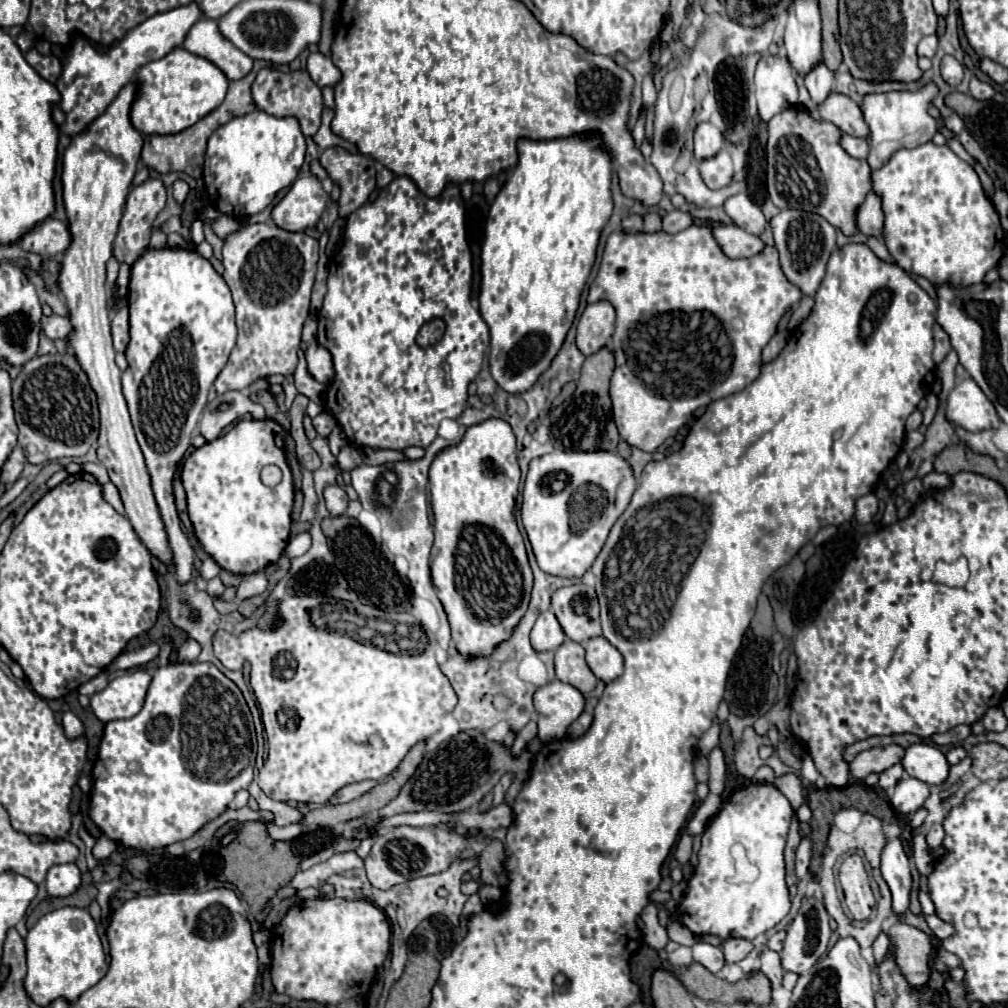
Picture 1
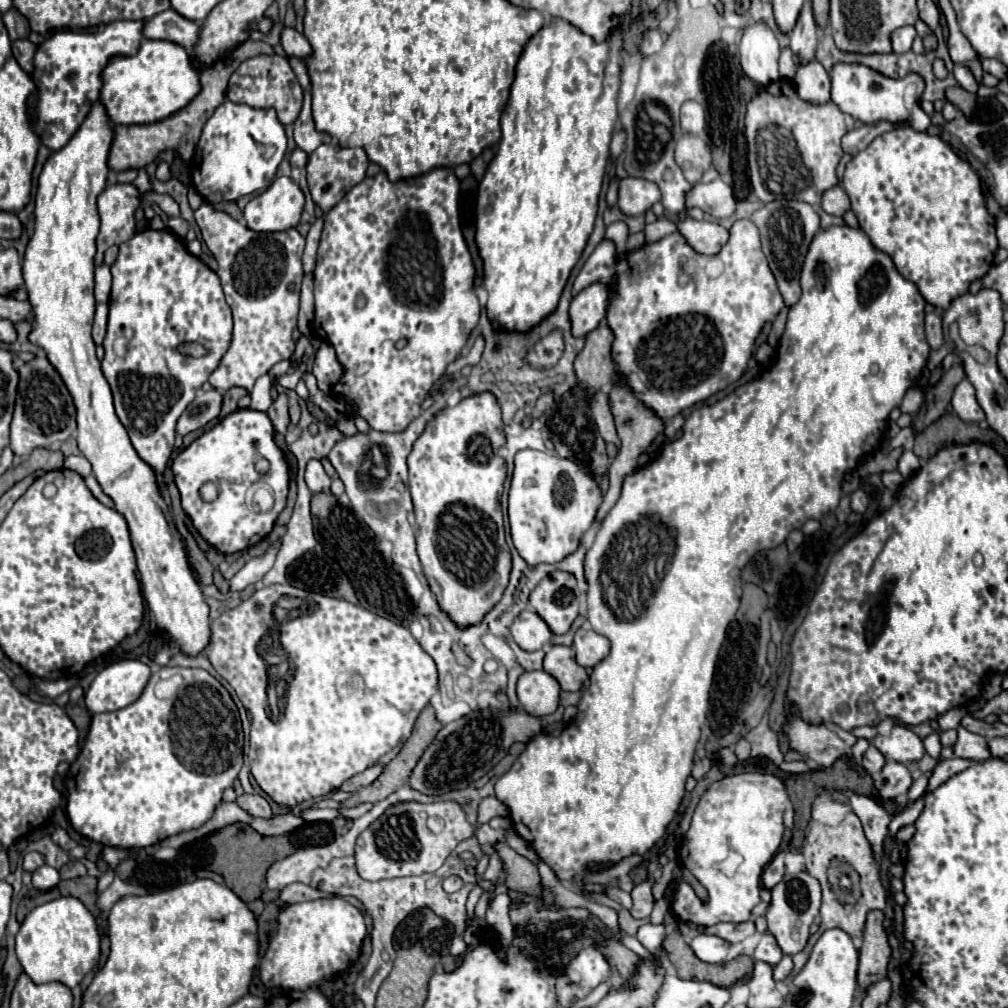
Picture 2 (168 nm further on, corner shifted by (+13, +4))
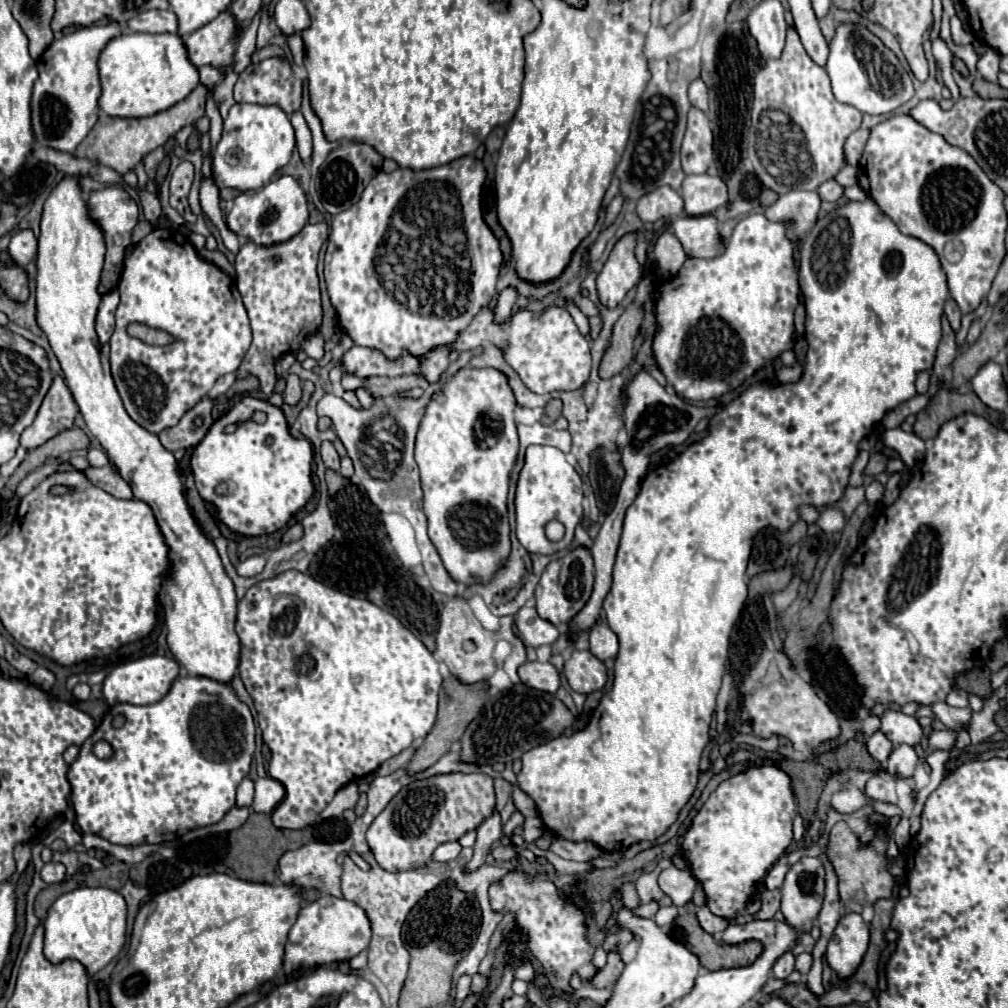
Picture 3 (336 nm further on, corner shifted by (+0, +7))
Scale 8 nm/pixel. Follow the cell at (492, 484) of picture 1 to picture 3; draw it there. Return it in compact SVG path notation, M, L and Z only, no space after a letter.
M463 368L431 400L421 420L415 460L421 472L423 510L429 520L429 538L437 548L447 572L459 584L489 584L509 558L511 528L507 514L509 476L519 454L517 426L513 410L517 402L507 384L507 376L495 368Z

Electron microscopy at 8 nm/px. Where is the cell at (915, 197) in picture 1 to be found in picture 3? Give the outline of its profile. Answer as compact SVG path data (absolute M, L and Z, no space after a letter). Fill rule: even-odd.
M909 114L893 116L871 128L859 162L859 186L903 234L919 238L937 252L947 276L949 296L963 314L973 312L987 296L1007 254L1003 190L989 180L965 150L949 144L941 134L927 130ZM951 240L959 240L965 248L963 258L955 264L943 258L943 248Z

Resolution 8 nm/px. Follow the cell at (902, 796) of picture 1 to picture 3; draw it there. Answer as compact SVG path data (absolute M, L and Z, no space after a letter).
M901 744L897 748L893 748L889 760L887 760L887 772L895 778L911 778L915 768L919 764L919 758L915 754L915 750L907 744Z

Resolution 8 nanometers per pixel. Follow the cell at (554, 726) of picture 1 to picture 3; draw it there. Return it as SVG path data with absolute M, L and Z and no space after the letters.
M525 662L519 668L519 678L525 686L537 688L537 690L549 692L549 694L555 694L561 688L559 672L549 662Z

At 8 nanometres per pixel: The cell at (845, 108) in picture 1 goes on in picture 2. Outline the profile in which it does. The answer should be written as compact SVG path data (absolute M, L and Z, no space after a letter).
M816 61L798 63L794 85L798 89L798 95L802 99L808 99L810 103L826 103L828 99L828 71Z

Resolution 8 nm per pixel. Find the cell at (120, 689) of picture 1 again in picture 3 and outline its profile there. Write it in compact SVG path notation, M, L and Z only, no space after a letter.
M153 654L153 656L139 658L139 660L131 660L131 662L121 664L109 672L109 676L103 682L103 696L109 706L119 704L119 702L153 704L153 702L161 700L161 696L165 696L165 692L169 690L171 682L177 678L177 674L179 674L177 660L167 658L167 656Z

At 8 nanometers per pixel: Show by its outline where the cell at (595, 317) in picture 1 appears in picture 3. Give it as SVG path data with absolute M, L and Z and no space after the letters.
M625 234L613 248L609 260L605 262L603 270L597 276L597 294L599 302L613 310L621 304L625 294L639 284L641 280L641 266L633 254L635 236Z

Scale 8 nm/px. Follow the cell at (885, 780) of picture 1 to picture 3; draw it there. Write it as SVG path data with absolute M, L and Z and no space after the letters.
M875 732L869 740L867 740L867 750L869 754L877 760L877 762L885 762L889 758L889 752L893 752L893 744L889 742L889 738L883 732Z

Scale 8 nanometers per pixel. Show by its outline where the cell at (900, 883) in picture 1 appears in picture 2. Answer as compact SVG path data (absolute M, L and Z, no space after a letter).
M858 793L850 795L850 807L860 817L860 821L864 825L864 833L868 835L868 841L872 843L872 849L876 851L876 859L878 859L882 855L882 843L888 835L890 815L872 797L858 795Z

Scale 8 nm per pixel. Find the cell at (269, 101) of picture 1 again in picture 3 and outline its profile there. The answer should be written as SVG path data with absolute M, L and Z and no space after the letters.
M267 58L259 64L249 64L235 84L235 102L251 102L251 104L275 104L283 108L287 114L293 114L301 108L303 100L303 80L293 74L293 66L287 58Z

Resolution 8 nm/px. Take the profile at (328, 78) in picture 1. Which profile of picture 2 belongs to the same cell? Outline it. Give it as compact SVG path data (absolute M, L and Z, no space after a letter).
M284 27L280 31L280 43L282 43L282 47L284 47L288 57L306 59L308 51L312 51L308 39L302 33L298 33L296 29L292 29L292 27Z

